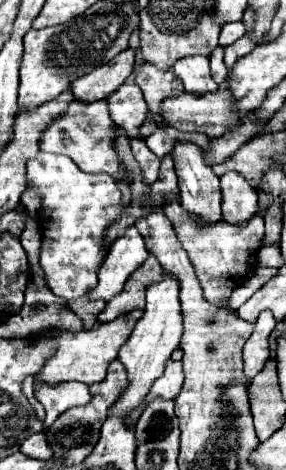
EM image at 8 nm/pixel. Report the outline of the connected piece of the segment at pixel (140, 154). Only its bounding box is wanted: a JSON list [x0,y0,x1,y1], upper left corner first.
[131,140,159,184]

